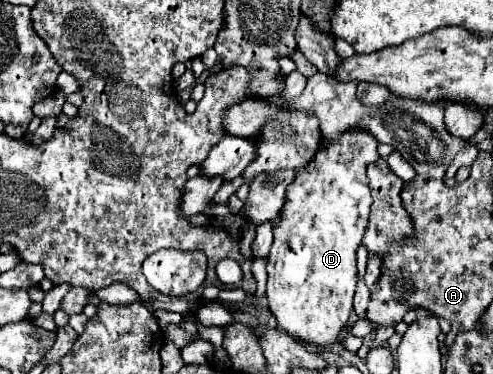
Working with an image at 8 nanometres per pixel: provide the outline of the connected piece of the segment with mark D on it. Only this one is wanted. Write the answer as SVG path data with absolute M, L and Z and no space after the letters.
M349 130L333 144L321 144L313 162L307 164L303 172L297 174L295 182L287 188L287 202L283 206L283 220L273 228L275 240L269 252L267 264L267 300L269 310L275 316L279 330L289 336L325 348L335 344L345 330L345 322L353 312L353 294L357 288L357 266L355 252L363 240L369 222L369 180L365 168L379 158L377 140L365 130Z

